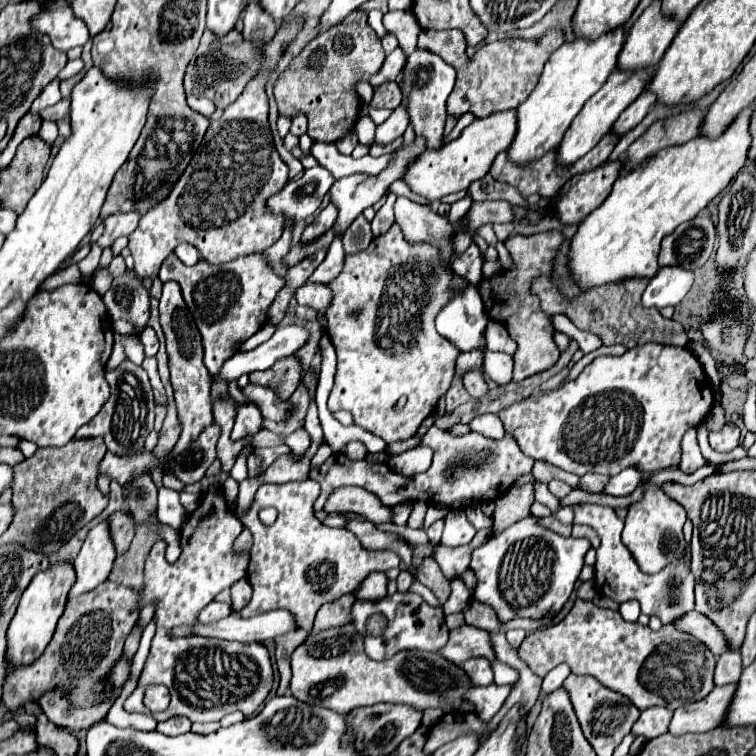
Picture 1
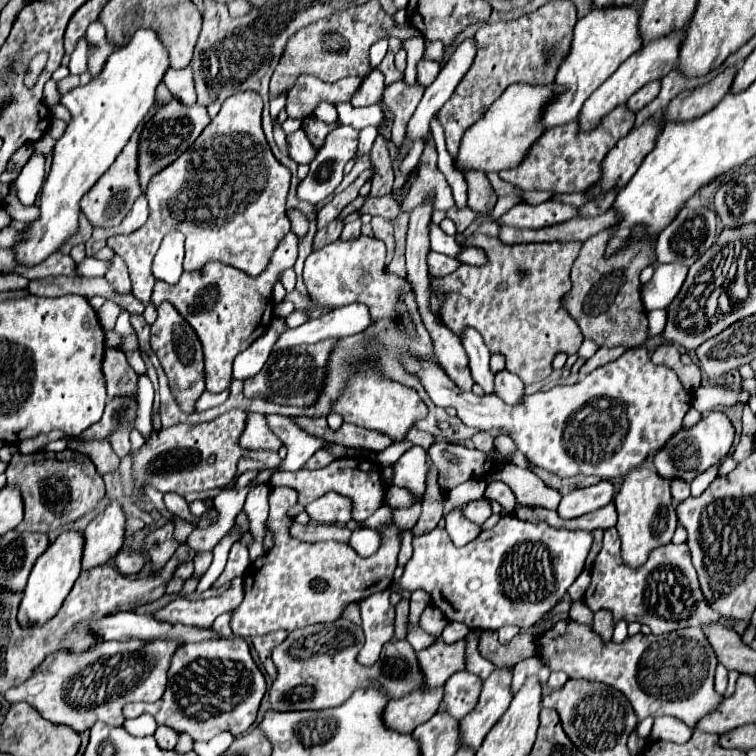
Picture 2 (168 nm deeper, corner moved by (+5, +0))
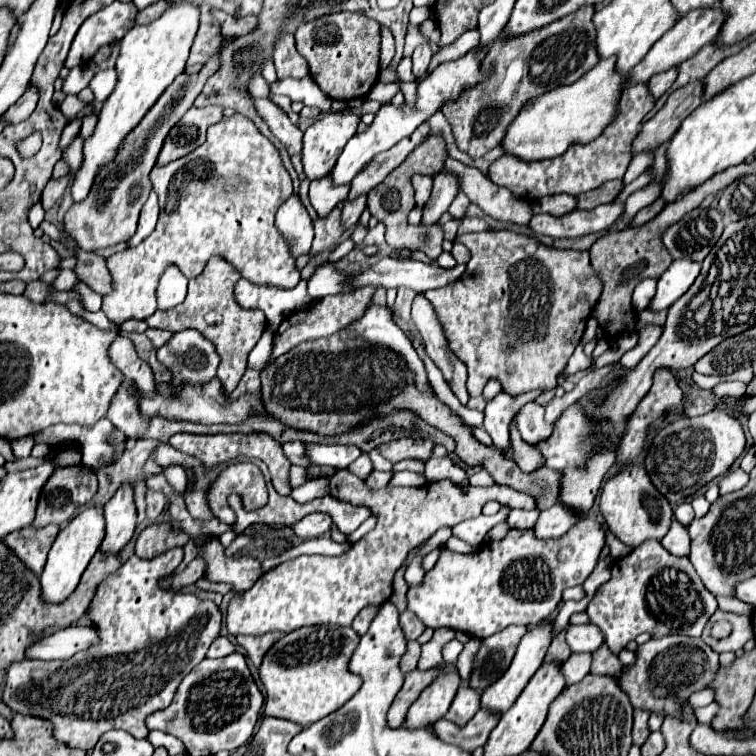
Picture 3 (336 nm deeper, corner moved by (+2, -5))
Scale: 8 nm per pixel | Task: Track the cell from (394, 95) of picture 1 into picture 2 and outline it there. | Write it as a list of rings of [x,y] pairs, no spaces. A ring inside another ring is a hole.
[[[394,82],[392,86],[388,86],[384,90],[382,100],[396,114],[394,128],[392,128],[392,142],[396,146],[400,146],[404,142],[406,122],[412,118],[422,94],[424,94],[424,90],[422,90],[422,86],[418,82],[414,86],[408,86],[404,82]]]

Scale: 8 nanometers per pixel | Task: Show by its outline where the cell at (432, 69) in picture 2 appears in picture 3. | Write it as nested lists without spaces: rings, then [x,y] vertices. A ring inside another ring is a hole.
[[[423,43],[423,45],[419,45],[419,47],[415,49],[415,53],[413,53],[413,75],[415,75],[417,79],[427,73],[431,55],[433,55],[433,53],[431,53],[429,43]]]

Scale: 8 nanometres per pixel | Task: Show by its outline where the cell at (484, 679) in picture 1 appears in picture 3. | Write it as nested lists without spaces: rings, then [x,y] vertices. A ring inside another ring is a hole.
[[[461,683],[453,703],[451,703],[451,709],[447,711],[445,719],[457,723],[457,725],[463,725],[467,723],[479,709],[481,709],[481,703],[479,703],[479,697],[481,693],[479,691],[473,691],[473,687],[469,687],[467,683]]]

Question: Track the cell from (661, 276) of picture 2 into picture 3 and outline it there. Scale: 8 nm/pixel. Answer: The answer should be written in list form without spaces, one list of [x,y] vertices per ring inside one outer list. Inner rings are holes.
[[[687,259],[673,261],[669,265],[669,269],[659,277],[657,293],[649,301],[647,309],[649,311],[669,309],[691,287],[695,277],[699,275],[699,269],[701,269],[699,263],[693,263],[693,261],[687,261]]]

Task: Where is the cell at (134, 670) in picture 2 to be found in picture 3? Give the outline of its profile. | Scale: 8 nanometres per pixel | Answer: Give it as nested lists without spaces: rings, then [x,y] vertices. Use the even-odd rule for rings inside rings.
[[[175,547],[175,549],[169,549],[153,559],[141,559],[137,555],[131,555],[115,573],[111,573],[103,583],[101,587],[97,589],[97,595],[93,599],[93,607],[89,607],[89,613],[91,613],[91,619],[99,631],[99,637],[101,637],[101,643],[97,647],[89,647],[77,655],[73,655],[71,659],[65,659],[65,661],[39,661],[39,659],[33,659],[33,661],[21,661],[21,663],[13,663],[9,667],[9,673],[7,673],[7,683],[5,683],[5,689],[3,689],[3,701],[5,705],[11,707],[11,711],[15,713],[23,713],[23,715],[35,715],[35,717],[43,717],[43,719],[49,719],[53,723],[53,729],[55,729],[55,739],[69,745],[69,747],[77,747],[77,749],[93,749],[97,739],[105,733],[105,731],[111,731],[111,729],[123,729],[123,731],[129,731],[133,737],[137,739],[143,739],[147,737],[147,727],[145,727],[145,717],[153,711],[159,711],[163,707],[167,707],[175,695],[175,689],[179,687],[181,679],[207,655],[207,649],[209,645],[213,643],[213,639],[219,637],[219,631],[221,631],[221,609],[213,603],[213,601],[201,601],[197,599],[195,595],[183,595],[183,593],[173,593],[173,591],[163,591],[157,581],[163,577],[163,575],[169,575],[177,569],[177,565],[181,563],[183,559],[183,549],[181,547]]]

